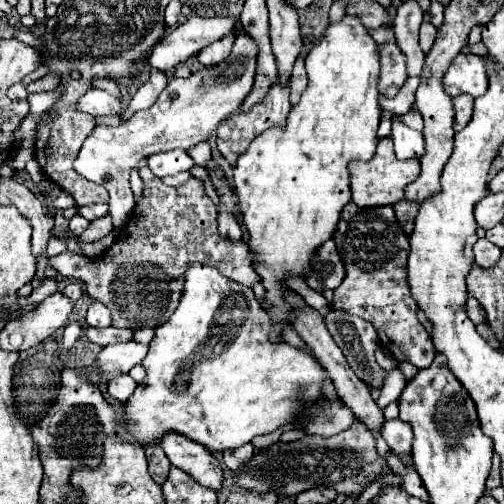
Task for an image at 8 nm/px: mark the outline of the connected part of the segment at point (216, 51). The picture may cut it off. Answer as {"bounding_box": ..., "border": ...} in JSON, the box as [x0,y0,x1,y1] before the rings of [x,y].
{"bounding_box":[198,33,236,67],"border":[[[230,33],[230,35],[226,35],[224,39],[220,39],[220,41],[208,45],[208,47],[204,47],[204,51],[198,53],[198,61],[200,61],[204,67],[210,67],[210,65],[216,65],[216,63],[224,61],[224,59],[230,55],[230,49],[232,49],[232,45],[234,45],[234,39],[236,39],[236,35]]]}

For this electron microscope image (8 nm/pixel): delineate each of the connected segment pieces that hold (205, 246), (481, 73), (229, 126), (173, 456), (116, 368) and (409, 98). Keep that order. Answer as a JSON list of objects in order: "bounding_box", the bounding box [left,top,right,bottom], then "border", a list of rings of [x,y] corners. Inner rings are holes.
[{"bounding_box":[48,165,260,329],"border":[[[146,165],[138,171],[144,181],[142,197],[136,201],[130,221],[108,251],[96,261],[70,251],[48,261],[62,277],[86,283],[86,293],[112,311],[114,327],[144,329],[162,325],[178,307],[188,261],[212,265],[228,279],[232,277],[248,287],[260,281],[246,245],[242,241],[232,243],[218,235],[218,211],[204,193],[200,179],[190,177],[178,187],[168,187],[160,177],[152,175]]]},{"bounding_box":[442,53,488,97],"border":[[[460,53],[442,77],[442,87],[450,97],[468,93],[480,97],[488,89],[488,59],[480,55]]]},{"bounding_box":[218,79,292,165],"border":[[[276,79],[276,83],[272,83],[272,87],[268,89],[266,97],[256,103],[248,113],[232,113],[228,119],[224,119],[224,123],[218,127],[218,151],[228,159],[230,165],[236,165],[236,159],[240,157],[240,153],[244,153],[248,149],[248,145],[252,143],[252,139],[256,135],[260,135],[262,131],[266,131],[268,127],[272,127],[274,123],[284,125],[284,119],[288,115],[288,111],[292,109],[290,103],[290,87],[288,83],[280,83],[280,79]]]},{"bounding_box":[160,433,222,491],"border":[[[168,433],[162,437],[160,447],[168,455],[170,463],[190,473],[204,487],[218,491],[222,487],[222,467],[216,455],[212,455],[204,445],[190,441],[180,433]]]},{"bounding_box":[94,341,148,379],"border":[[[136,341],[104,347],[98,353],[98,359],[94,363],[94,371],[102,373],[104,379],[114,379],[122,373],[128,373],[134,365],[142,363],[146,353],[148,353],[148,345],[136,343]]]},{"bounding_box":[380,77,422,115],"border":[[[410,77],[410,79],[404,83],[402,91],[400,91],[396,97],[392,97],[392,99],[386,99],[386,97],[380,95],[380,99],[382,99],[382,101],[380,101],[380,103],[382,103],[382,109],[388,111],[388,113],[400,113],[400,115],[408,113],[410,107],[412,107],[412,103],[414,103],[414,93],[416,93],[416,87],[418,87],[420,79],[422,79],[422,77]]]}]

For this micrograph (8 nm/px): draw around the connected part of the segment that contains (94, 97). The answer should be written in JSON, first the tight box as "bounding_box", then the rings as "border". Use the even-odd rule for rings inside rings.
{"bounding_box":[78,89,122,117],"border":[[[90,89],[88,93],[84,93],[80,97],[78,109],[88,113],[88,115],[94,115],[94,117],[100,117],[100,115],[120,115],[122,103],[116,97],[112,97],[110,93],[102,91],[102,89]]]}

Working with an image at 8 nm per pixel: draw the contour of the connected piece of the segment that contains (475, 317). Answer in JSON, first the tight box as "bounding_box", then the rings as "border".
{"bounding_box":[466,299,484,325],"border":[[[468,299],[466,301],[466,307],[468,307],[468,319],[478,325],[478,323],[484,323],[484,309],[480,307],[480,303],[476,303],[476,299]]]}

